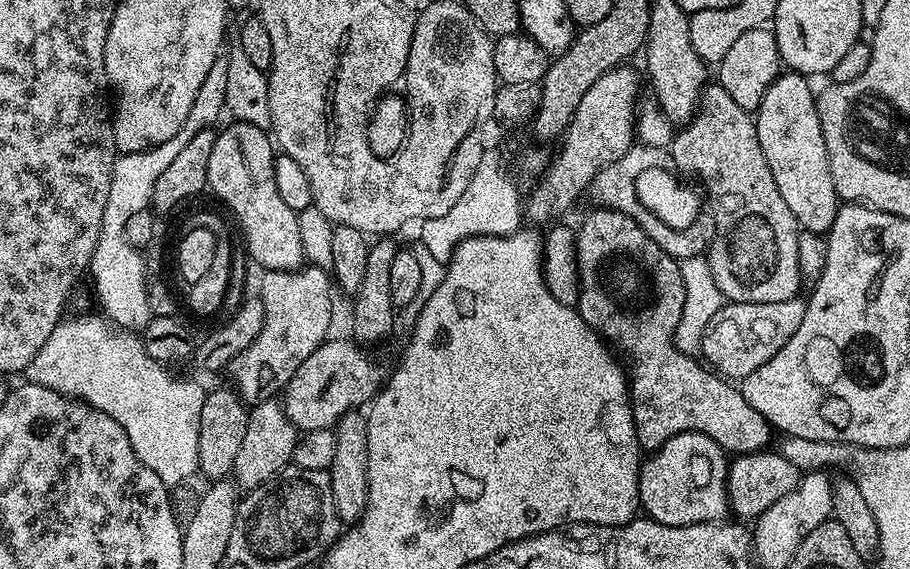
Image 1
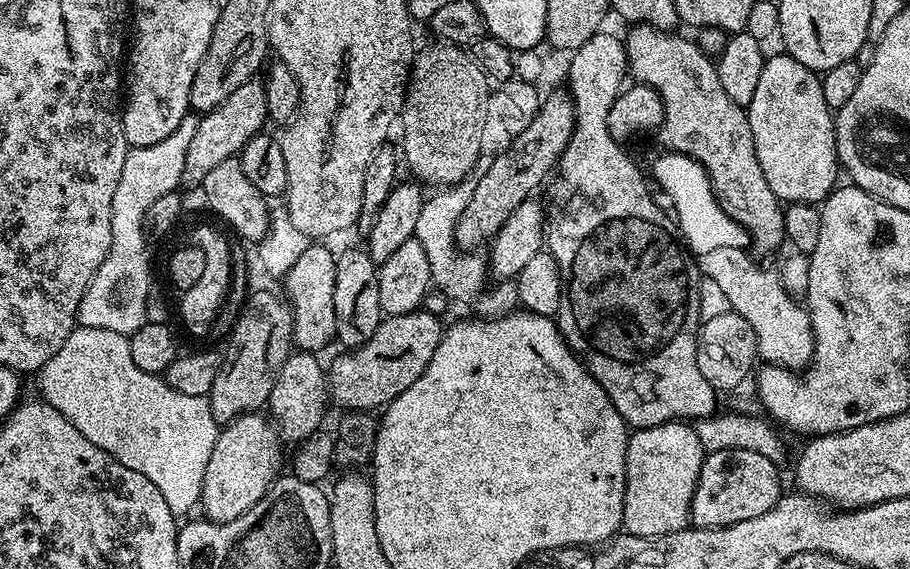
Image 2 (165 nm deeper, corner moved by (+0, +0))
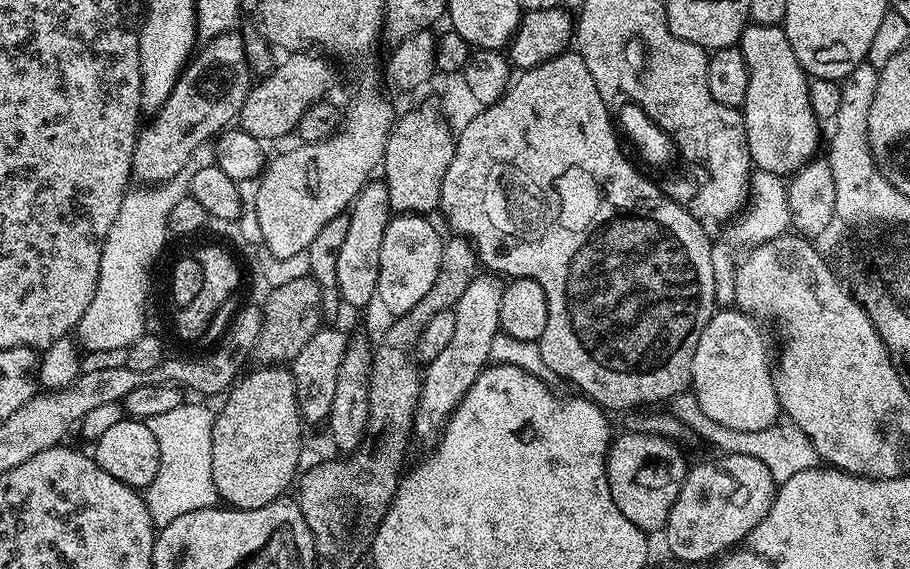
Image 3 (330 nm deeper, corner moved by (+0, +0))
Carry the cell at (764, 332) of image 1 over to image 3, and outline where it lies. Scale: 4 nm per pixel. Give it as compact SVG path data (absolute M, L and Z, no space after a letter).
M717 311L702 330L702 338L698 338L698 350L694 354L690 391L706 418L714 418L714 422L722 422L722 426L730 426L730 430L762 430L777 423L781 415L774 368L768 365L768 344L756 324L759 323L747 312Z

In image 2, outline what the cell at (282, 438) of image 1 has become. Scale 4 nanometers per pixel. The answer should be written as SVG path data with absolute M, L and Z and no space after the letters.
M293 351L280 368L278 378L274 382L274 390L270 390L270 398L266 405L270 419L276 425L281 441L299 445L321 431L324 420L324 407L330 404L330 389L326 368L320 365L321 357L314 352Z

